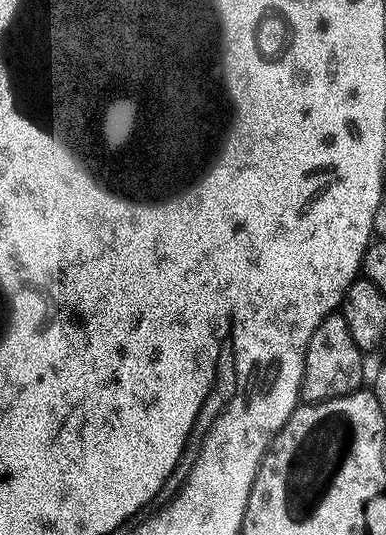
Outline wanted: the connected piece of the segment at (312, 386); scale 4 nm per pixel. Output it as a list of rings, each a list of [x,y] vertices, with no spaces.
[[[330,313],[310,335],[310,343],[304,356],[304,378],[300,384],[300,395],[305,402],[329,401],[335,397],[345,397],[361,388],[364,377],[365,354],[350,336],[343,313]]]

